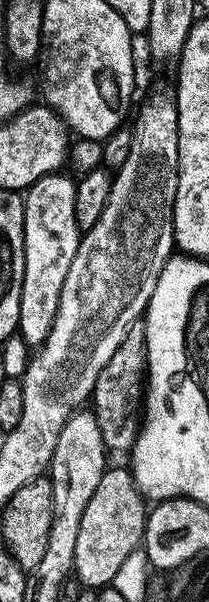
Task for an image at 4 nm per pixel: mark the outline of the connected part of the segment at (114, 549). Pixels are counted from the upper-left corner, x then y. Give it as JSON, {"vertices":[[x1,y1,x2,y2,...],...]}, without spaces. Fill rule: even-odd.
{"vertices":[[111,466,100,477,84,517,80,517,80,533,76,537,75,560,110,559,111,572,124,565,128,553,139,550,146,533,146,516,148,503,141,491,134,484,134,476,125,466],[126,470,126,471,125,471]]}

